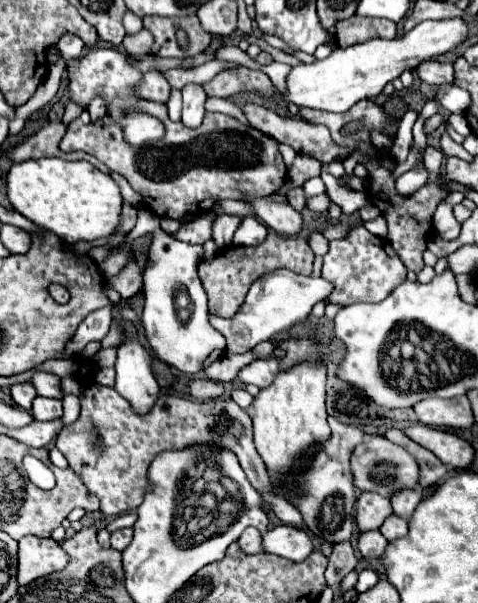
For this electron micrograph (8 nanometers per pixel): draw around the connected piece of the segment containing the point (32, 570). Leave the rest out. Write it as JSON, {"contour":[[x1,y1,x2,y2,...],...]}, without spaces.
{"contour":[[26,535,20,541,18,551,18,583,28,585,34,579,56,573,64,569,70,561,70,555,62,549,52,537,34,537]]}

